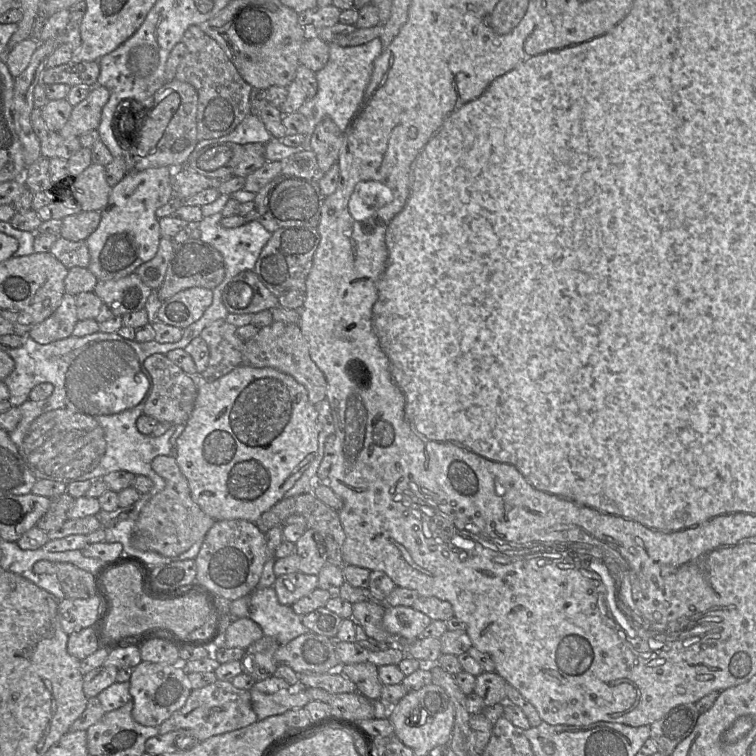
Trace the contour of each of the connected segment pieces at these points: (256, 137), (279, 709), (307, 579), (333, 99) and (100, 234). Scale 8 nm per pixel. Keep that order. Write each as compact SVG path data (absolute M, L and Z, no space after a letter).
M248 115L230 134L219 139L200 140L195 149L202 149L213 142L233 142L240 145L249 143L266 144L274 138L266 129L264 123L255 115Z
M307 688L282 689L273 694L249 690L251 704L258 720L269 716L280 715L291 709L304 708L310 701Z
M301 571L281 575L276 577L273 587L279 602L292 606L318 587L318 575L304 574Z
M374 38L373 40L358 46L342 47L336 43L329 44L329 59L326 65L315 73L318 89L313 98L307 99L304 104L298 110L307 119L307 131L304 137L303 145L299 146L301 151L310 150L310 141L317 125L324 119L330 118L344 133L354 116L355 112L361 105L364 97L365 90L369 84L371 74L373 71L373 64L375 59L381 54L383 45L380 38Z
M164 166L143 171L128 171L124 178L112 187L108 204L101 211L98 228L85 240L90 253L88 269L97 280L116 280L126 277L134 273L140 265L155 257L162 238L156 210L173 197L172 170L174 169Z

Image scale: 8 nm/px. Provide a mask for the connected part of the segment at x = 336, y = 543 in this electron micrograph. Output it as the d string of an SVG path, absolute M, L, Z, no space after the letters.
M313 492L300 494L290 498L283 498L269 510L264 512L255 524L261 532L265 534L275 526L285 525L285 521L292 515L302 515L306 520L307 528L312 529L320 537L321 542L324 545L323 553L326 562L338 567L344 566L343 544L345 541L345 532L340 521L339 512L320 501Z

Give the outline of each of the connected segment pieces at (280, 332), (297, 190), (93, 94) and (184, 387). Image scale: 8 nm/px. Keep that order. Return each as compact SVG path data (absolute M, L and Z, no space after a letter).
M273 322L260 329L257 335L244 342L242 364L253 368L273 368L293 377L307 390L313 405L326 399L326 378L311 359L309 345L299 325Z
M280 175L255 194L255 208L265 219L273 220L279 228L317 228L325 197L317 182Z
M95 85L92 87L89 95L73 107L67 123L57 133L62 137L80 137L87 132L97 130L103 107L109 97L110 92L104 86Z
M153 354L145 359L144 367L151 377L151 386L146 395L143 414L155 418L158 423L173 426L185 425L189 420L197 399L195 377L189 376L163 354Z

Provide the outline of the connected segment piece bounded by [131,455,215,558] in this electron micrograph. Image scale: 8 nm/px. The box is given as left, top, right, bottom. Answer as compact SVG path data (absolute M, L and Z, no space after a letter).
M165 455L155 457L152 469L164 479L166 485L140 511L131 543L138 550L153 551L168 558L176 558L189 550L194 543L204 540L215 520L193 501L188 480L182 474L174 457Z

